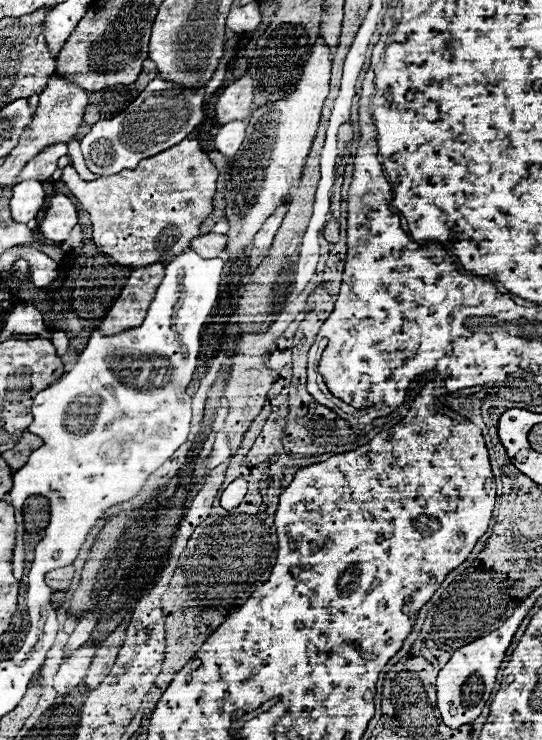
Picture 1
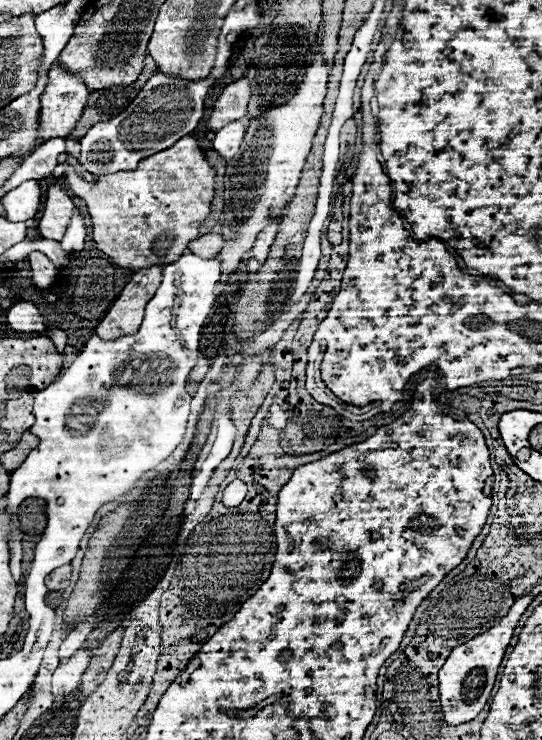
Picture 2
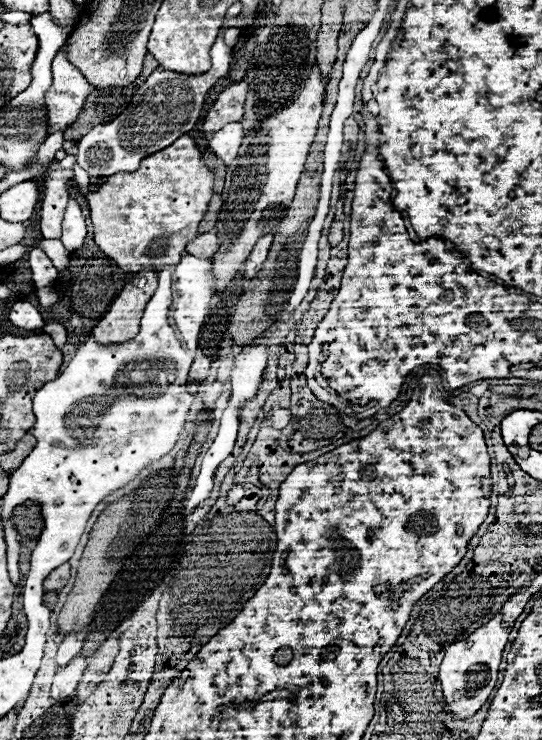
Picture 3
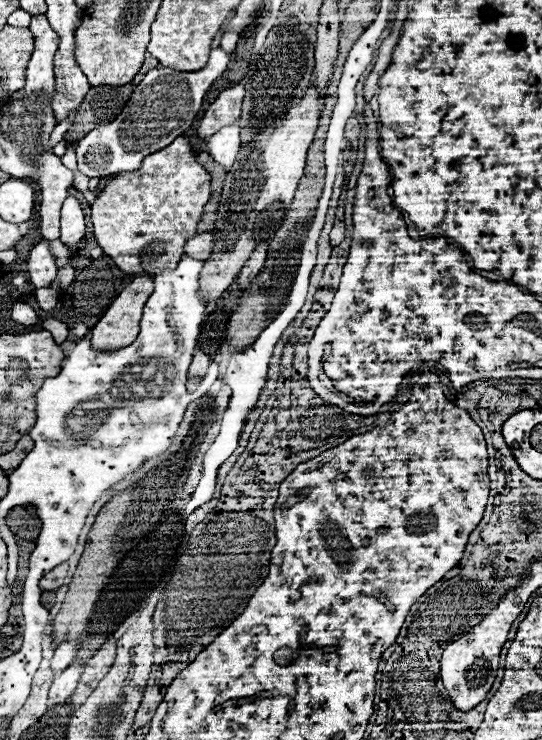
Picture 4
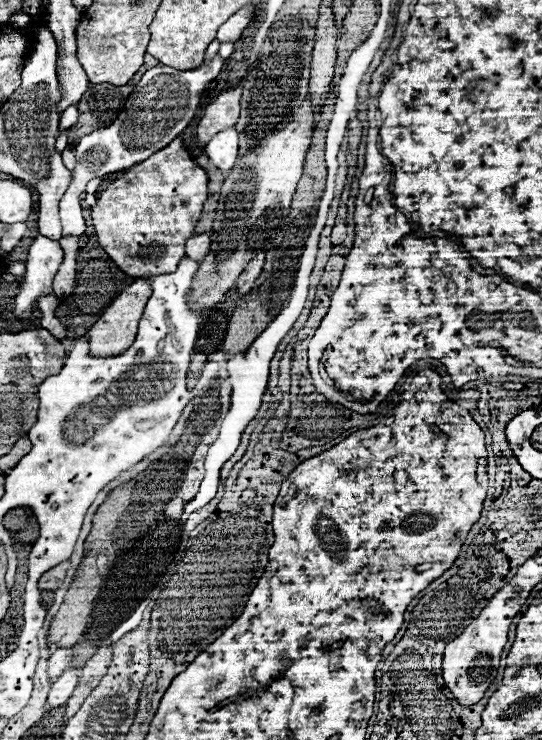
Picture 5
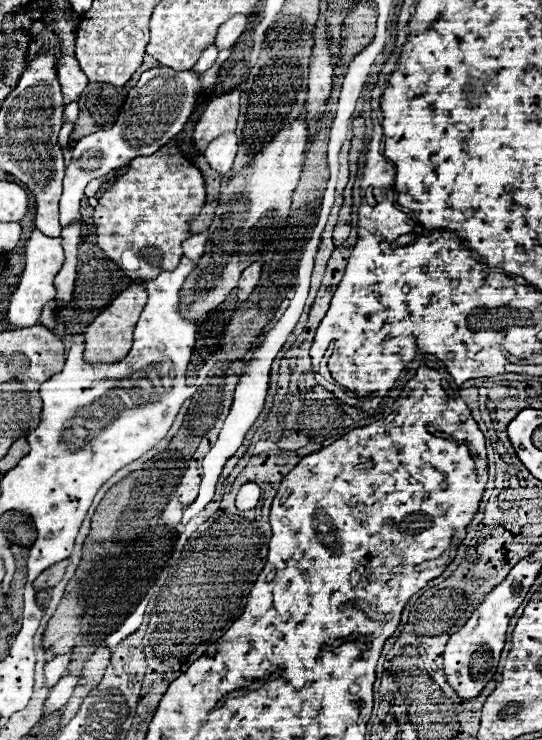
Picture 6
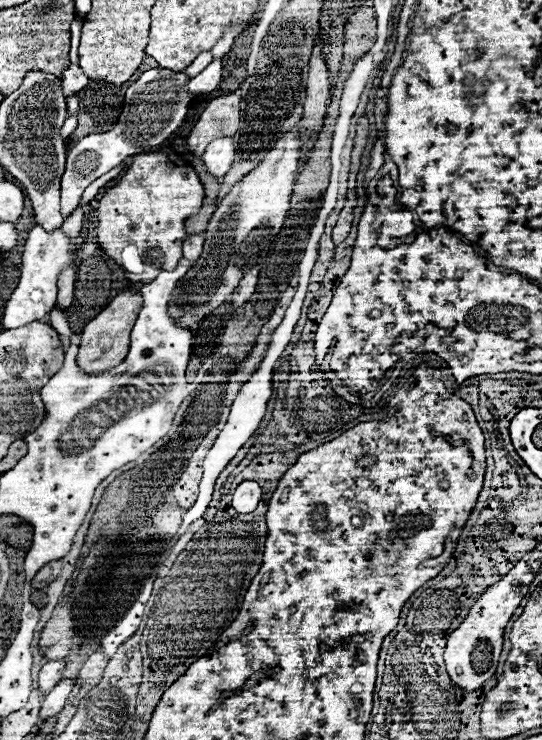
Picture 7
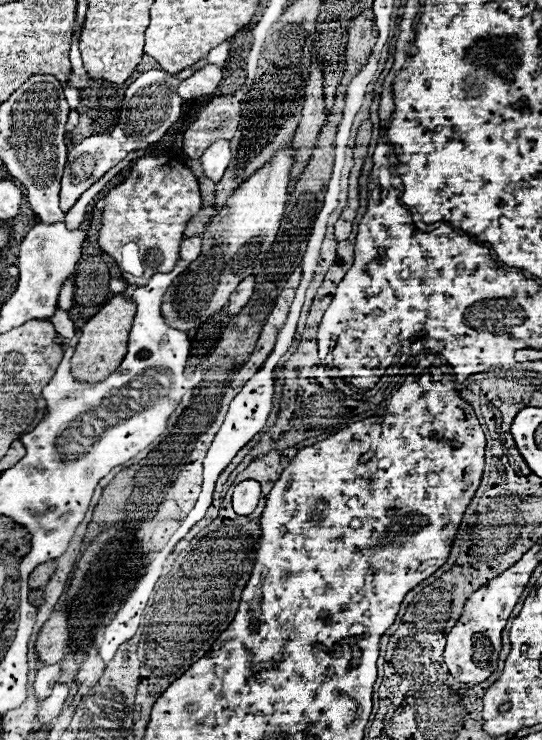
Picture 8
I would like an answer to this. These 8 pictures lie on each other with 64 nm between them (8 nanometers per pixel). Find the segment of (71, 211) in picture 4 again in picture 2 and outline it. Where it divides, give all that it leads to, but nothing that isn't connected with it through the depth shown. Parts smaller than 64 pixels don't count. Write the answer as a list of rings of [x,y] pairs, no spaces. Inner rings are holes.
[[[74,208],[72,220],[70,220],[66,234],[62,238],[62,248],[66,252],[78,252],[84,248],[84,238],[86,238],[86,226],[82,222],[82,216],[78,214],[78,208]]]

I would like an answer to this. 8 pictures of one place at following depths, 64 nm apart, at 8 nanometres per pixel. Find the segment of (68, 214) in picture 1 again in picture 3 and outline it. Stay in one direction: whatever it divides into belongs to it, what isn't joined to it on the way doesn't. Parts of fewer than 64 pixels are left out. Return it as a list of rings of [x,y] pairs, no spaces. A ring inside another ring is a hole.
[[[52,160],[44,172],[44,200],[40,210],[40,230],[44,238],[60,238],[60,224],[68,204],[68,186],[74,178],[72,170],[60,168],[60,162]]]

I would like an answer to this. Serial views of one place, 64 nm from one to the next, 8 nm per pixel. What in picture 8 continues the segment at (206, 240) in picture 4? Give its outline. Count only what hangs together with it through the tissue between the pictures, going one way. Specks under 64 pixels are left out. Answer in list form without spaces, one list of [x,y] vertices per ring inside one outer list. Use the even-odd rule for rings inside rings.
[[[192,236],[192,238],[186,238],[182,244],[180,244],[180,260],[186,260],[186,262],[194,262],[198,256],[200,256],[200,236]]]

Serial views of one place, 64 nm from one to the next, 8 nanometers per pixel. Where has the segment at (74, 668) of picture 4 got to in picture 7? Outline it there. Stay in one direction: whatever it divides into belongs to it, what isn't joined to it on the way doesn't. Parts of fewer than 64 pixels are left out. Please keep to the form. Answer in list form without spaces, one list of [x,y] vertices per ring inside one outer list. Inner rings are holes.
[[[60,680],[54,686],[54,690],[44,696],[44,702],[42,702],[42,708],[40,708],[40,720],[54,718],[64,708],[72,686],[74,686],[74,680]]]

